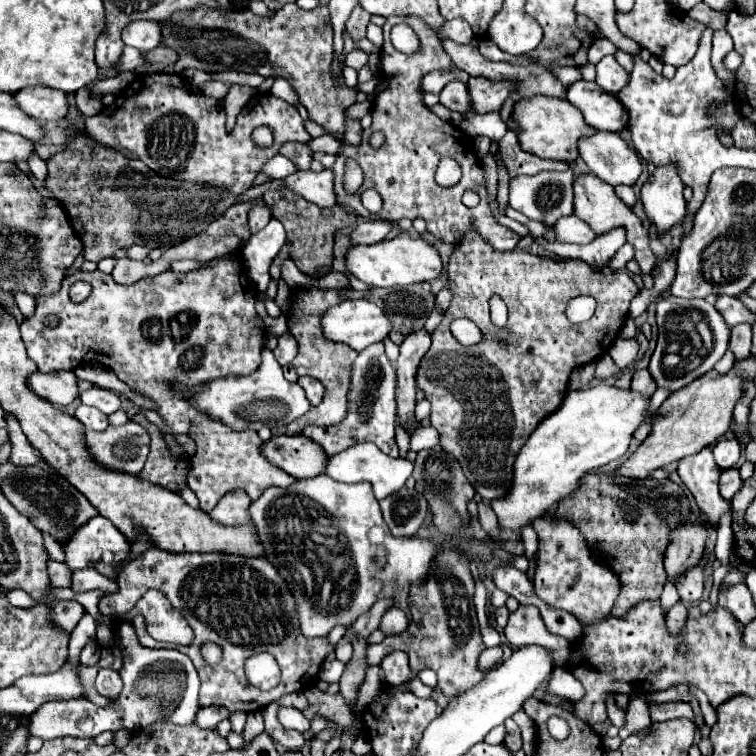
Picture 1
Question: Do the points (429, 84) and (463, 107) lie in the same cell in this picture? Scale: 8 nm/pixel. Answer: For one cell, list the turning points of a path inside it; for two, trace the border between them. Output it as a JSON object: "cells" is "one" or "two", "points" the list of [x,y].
{"cells":"two","points":[[439,96],[442,93],[444,86],[446,86],[446,84],[449,84],[451,81],[454,81],[456,79],[461,80],[462,82],[467,82]]}

